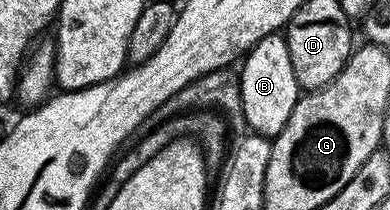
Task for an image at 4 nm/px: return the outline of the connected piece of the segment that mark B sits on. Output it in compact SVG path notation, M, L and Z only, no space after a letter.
M282 32L270 33L268 37L265 39L261 39L258 41L253 48L247 52L246 57L242 58L241 66L243 65L243 69L240 68L238 70L239 75L239 83L240 83L240 93L241 93L241 101L244 105L244 115L247 120L247 127L250 132L260 133L261 136L274 139L276 135L282 131L285 127L285 123L289 123L289 115L293 115L293 107L299 102L299 98L301 96L301 90L299 84L297 83L297 79L293 75L293 59L289 59L289 47L287 46L287 38L284 36Z

